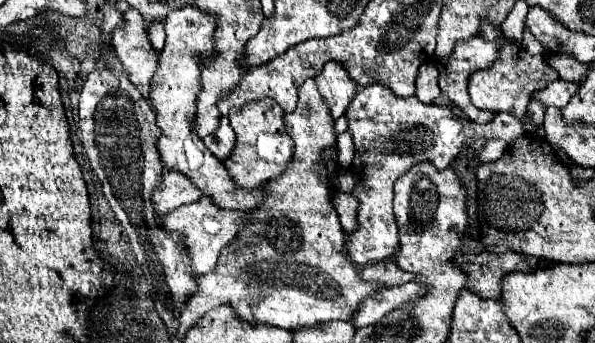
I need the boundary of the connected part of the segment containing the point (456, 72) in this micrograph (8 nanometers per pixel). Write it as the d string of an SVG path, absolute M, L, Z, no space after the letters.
M504 35L498 37L496 41L484 41L484 39L480 39L480 37L472 37L472 39L466 39L466 41L458 41L456 47L454 47L454 51L452 51L448 57L444 57L442 63L440 63L440 59L438 59L438 61L436 61L436 59L432 61L432 63L438 67L438 71L440 71L440 89L468 115L468 119L474 119L476 123L488 123L488 121L494 117L494 113L480 111L480 109L476 109L476 107L472 105L466 83L468 83L468 79L470 79L470 75L472 75L474 71L480 71L482 67L490 67L492 59L498 57L498 47L502 47L502 43L508 43L508 39L506 39Z

